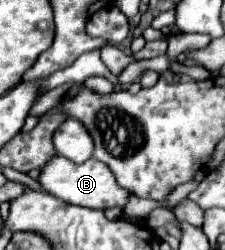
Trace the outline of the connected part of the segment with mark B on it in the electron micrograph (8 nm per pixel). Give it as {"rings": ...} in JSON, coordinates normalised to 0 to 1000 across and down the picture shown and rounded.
{"rings":[[[240,624],[178,672],[169,736],[187,744],[196,768],[249,784],[258,800],[276,800],[293,816],[382,824],[382,832],[418,832],[418,840],[462,840],[462,832],[498,832],[498,824],[542,832],[578,784],[569,760],[551,760],[516,736],[489,672],[471,656],[444,656],[418,632],[382,640],[373,656],[329,656],[329,648],[302,648],[302,632]]]}

